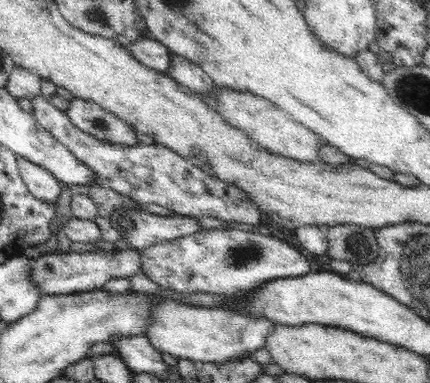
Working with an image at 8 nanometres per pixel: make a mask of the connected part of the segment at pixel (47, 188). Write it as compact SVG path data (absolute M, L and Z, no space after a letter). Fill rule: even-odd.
M17 155L16 161L18 162L21 178L27 185L28 191L36 199L56 203L61 191L60 181L51 173L48 173L48 170L25 160L23 156Z

